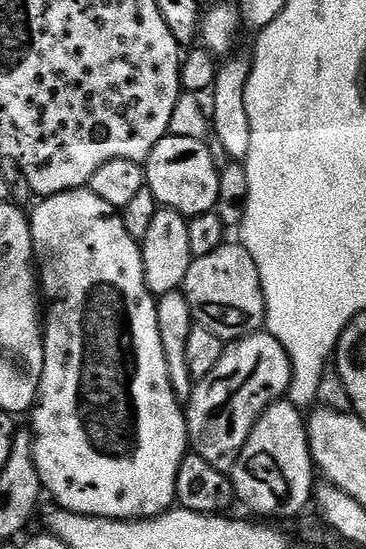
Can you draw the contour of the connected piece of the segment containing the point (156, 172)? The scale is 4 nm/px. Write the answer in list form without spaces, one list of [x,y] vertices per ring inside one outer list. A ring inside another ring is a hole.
[[[168,134],[163,140],[156,142],[156,146],[146,157],[144,171],[146,173],[146,187],[152,190],[152,194],[158,199],[161,207],[171,208],[173,212],[179,212],[187,218],[215,211],[220,194],[220,178],[218,177],[220,169],[216,166],[216,162],[212,162],[210,144],[206,140],[176,138]]]

